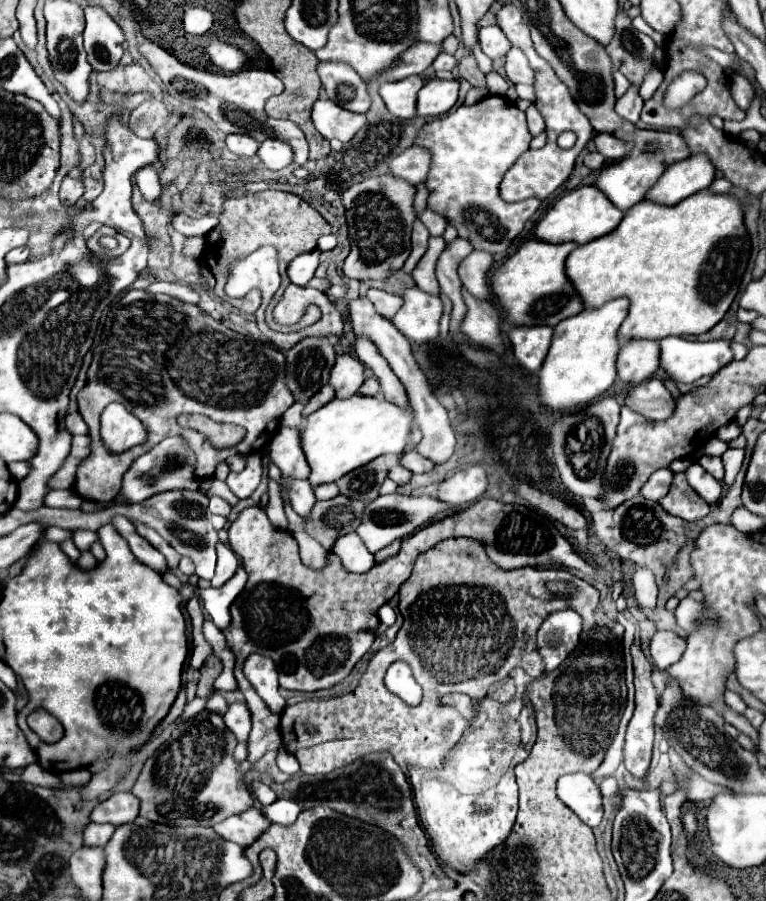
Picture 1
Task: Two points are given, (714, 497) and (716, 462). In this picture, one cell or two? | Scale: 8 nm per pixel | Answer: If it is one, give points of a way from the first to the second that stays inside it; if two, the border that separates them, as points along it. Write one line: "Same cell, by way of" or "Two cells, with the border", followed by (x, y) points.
Two cells, with the border (697, 461), (708, 473), (710, 473), (710, 475), (713, 475), (718, 481), (722, 482)

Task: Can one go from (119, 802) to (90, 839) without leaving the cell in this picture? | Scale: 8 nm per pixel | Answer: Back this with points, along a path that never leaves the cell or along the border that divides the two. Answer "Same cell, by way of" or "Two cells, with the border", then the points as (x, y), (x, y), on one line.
Two cells, with the border (91, 822), (99, 824), (109, 823), (110, 825), (114, 825), (115, 828)

